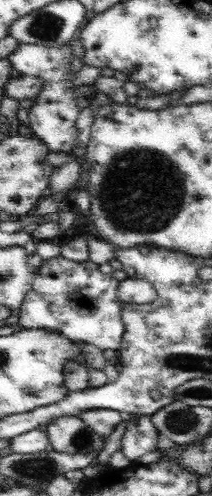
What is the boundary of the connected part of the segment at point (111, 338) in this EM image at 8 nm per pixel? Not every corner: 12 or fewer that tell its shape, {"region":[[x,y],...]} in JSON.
{"region":[[87,261],[36,270],[26,329],[118,350],[119,282]]}

